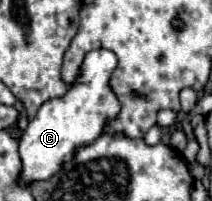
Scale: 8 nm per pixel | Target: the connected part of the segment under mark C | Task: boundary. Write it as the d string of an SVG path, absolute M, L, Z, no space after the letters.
M92 50L86 54L78 78L68 86L66 94L60 98L46 100L38 114L30 120L28 128L20 138L20 158L22 158L22 174L20 182L30 184L32 180L48 180L64 162L74 158L76 150L94 142L110 120L120 114L118 96L110 88L110 74L114 72L118 60L110 50Z

